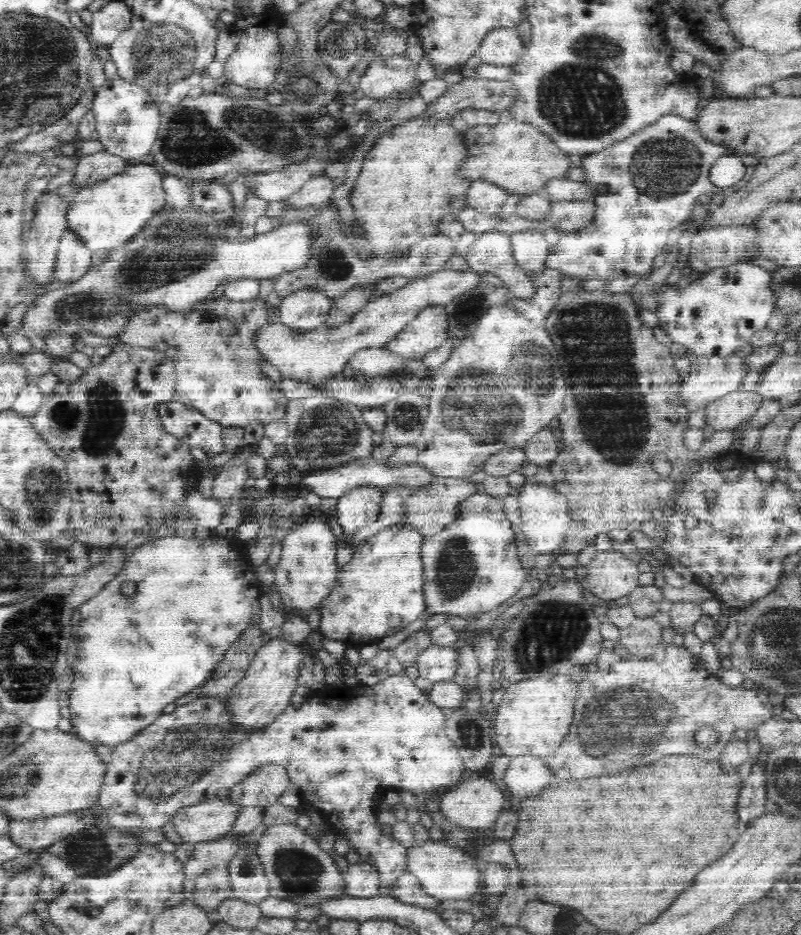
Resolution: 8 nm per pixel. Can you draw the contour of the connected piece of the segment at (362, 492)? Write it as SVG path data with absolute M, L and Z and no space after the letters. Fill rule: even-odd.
M370 486L358 487L350 490L348 494L338 498L337 522L343 528L343 532L354 532L373 522L382 516L382 502L384 491Z

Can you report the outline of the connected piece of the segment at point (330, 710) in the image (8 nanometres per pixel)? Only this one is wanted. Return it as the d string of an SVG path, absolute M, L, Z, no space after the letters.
M405 672L392 675L379 683L372 686L367 686L359 683L350 690L336 689L334 687L326 687L323 694L311 694L300 703L291 703L288 705L277 717L274 722L266 725L263 729L252 731L251 733L244 733L240 731L240 727L236 728L232 723L228 723L228 713L224 711L224 701L214 698L198 698L188 702L188 704L178 705L176 710L169 714L158 714L156 720L144 728L140 728L136 734L132 734L130 738L124 738L122 742L114 744L114 751L111 755L111 760L107 764L108 772L106 773L104 784L100 789L98 804L104 808L105 821L109 821L115 828L123 830L127 834L128 829L133 828L148 828L160 829L170 820L172 820L175 812L184 806L196 804L217 796L218 792L223 788L234 788L247 774L250 774L260 764L266 762L277 762L287 768L290 775L291 782L299 789L302 803L313 806L321 811L321 816L331 826L333 833L342 830L349 838L349 843L352 848L358 850L361 860L366 860L370 864L376 865L380 869L380 877L382 877L382 894L389 891L390 886L397 881L397 879L406 874L408 869L408 848L402 846L393 838L383 836L382 831L376 827L377 815L374 810L377 797L382 791L396 791L405 790L410 791L414 795L423 797L428 792L433 792L437 788L443 787L448 789L461 780L461 773L465 770L462 764L460 754L456 750L454 743L448 738L445 730L445 722L449 711L444 708L436 706L430 702L429 695L426 691L421 690L412 678L409 678Z

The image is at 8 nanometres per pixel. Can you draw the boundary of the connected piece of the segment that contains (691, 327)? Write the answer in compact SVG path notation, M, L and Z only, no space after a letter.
M739 262L724 269L716 269L714 272L702 275L692 281L685 289L677 291L663 286L659 296L659 327L670 334L672 342L680 342L690 353L700 357L728 357L736 354L740 346L752 340L754 332L762 330L770 317L777 310L778 297L771 287L773 281L772 272L764 267L756 266L751 262Z

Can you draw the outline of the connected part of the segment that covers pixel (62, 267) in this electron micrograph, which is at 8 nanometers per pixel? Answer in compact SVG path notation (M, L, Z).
M75 228L62 230L55 264L55 281L77 281L92 266L93 251Z

